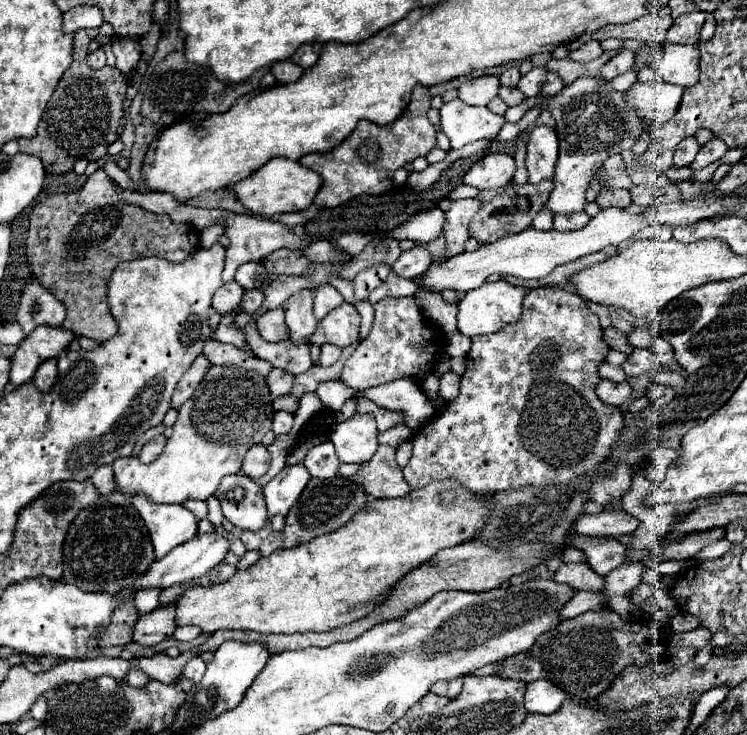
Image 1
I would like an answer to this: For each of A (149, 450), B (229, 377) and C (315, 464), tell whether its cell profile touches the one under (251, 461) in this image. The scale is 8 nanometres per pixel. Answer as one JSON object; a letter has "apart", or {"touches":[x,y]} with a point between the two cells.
{"A":"apart","B":{"touches":[245,454]},"C":"apart"}

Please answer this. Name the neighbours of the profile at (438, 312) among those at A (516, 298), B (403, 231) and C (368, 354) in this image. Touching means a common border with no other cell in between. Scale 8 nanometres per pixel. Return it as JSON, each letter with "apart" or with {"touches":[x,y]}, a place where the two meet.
{"A":{"touches":[456,316]},"B":"apart","C":{"touches":[427,317]}}

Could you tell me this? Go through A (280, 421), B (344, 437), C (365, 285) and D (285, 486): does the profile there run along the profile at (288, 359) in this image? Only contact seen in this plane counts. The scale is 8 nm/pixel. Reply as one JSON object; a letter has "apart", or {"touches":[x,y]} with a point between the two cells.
{"A":"apart","B":"apart","C":"apart","D":"apart"}

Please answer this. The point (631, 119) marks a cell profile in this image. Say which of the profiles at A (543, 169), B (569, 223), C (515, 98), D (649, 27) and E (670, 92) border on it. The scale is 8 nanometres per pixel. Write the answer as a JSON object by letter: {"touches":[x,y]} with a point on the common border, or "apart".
{"A":{"touches":[557,152]},"B":{"touches":[568,212]},"C":"apart","D":"apart","E":{"touches":[635,109]}}

